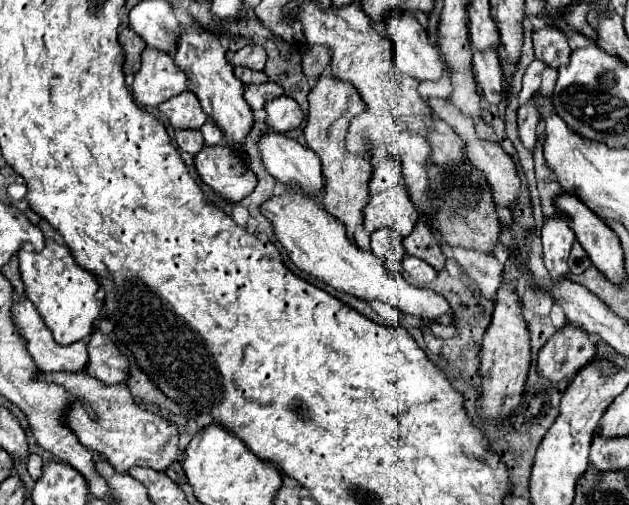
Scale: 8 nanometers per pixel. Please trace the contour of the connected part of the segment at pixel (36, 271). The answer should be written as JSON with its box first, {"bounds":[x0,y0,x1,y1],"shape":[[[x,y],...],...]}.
{"bounds":[19,242,103,346],"shape":[[[49,242],[41,252],[35,252],[31,244],[25,244],[19,250],[19,270],[25,284],[27,298],[39,310],[39,316],[53,332],[53,338],[61,346],[79,342],[95,330],[95,320],[103,318],[103,302],[97,300],[97,278],[75,264],[69,248],[57,242]]]}

